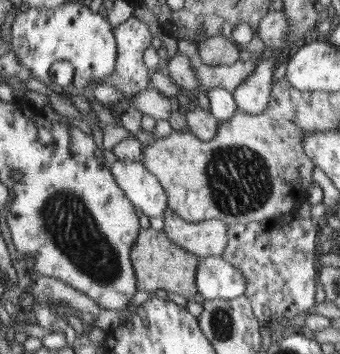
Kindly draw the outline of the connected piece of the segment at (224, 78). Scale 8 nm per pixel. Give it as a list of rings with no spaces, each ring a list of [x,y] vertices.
[[[178,40],[178,53],[187,55],[190,58],[194,73],[199,79],[201,90],[210,90],[214,88],[226,89],[230,93],[239,86],[242,80],[245,80],[255,68],[256,60],[245,61],[238,60],[236,63],[228,65],[210,66],[200,60],[197,53],[197,43],[190,40]]]

